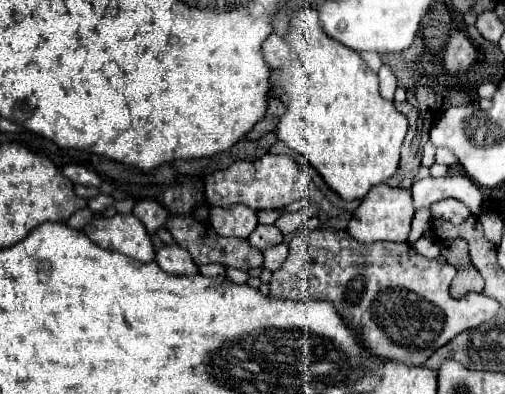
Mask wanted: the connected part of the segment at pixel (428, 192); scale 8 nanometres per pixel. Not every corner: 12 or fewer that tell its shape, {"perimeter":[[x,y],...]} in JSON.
{"perimeter":[[461,173],[415,181],[415,209],[461,199],[479,215],[481,191]]}

